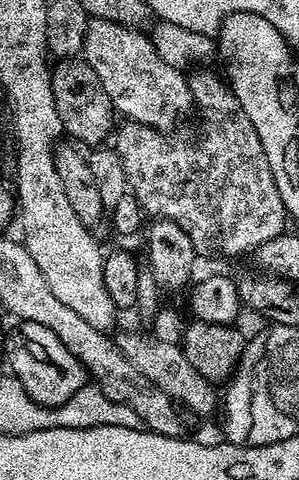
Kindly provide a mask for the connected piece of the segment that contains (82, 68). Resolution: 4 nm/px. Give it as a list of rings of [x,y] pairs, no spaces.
[[[84,58],[58,60],[52,68],[51,88],[60,128],[65,135],[69,135],[68,138],[81,145],[85,143],[88,147],[100,146],[110,138],[115,127],[114,103],[105,91],[101,79]]]

